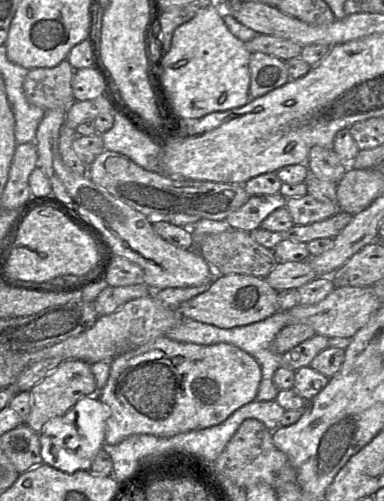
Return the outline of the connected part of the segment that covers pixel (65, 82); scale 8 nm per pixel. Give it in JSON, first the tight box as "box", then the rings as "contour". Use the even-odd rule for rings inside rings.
{"box":[23,60,76,111],"contour":[[[67,60],[52,68],[29,70],[23,82],[26,99],[45,111],[67,111],[76,102],[71,86],[74,72]]]}

